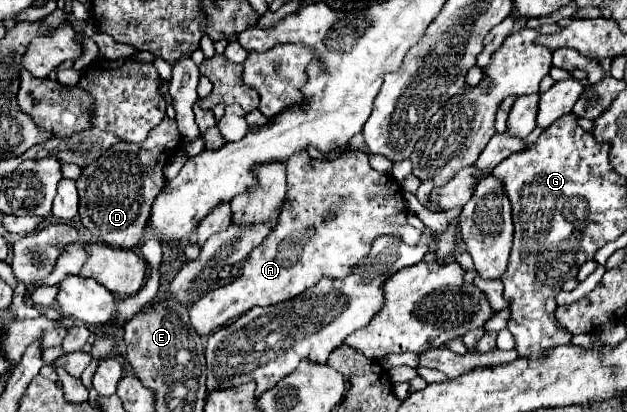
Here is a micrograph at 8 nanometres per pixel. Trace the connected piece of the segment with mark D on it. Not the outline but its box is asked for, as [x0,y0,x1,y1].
[77,118,181,250]

